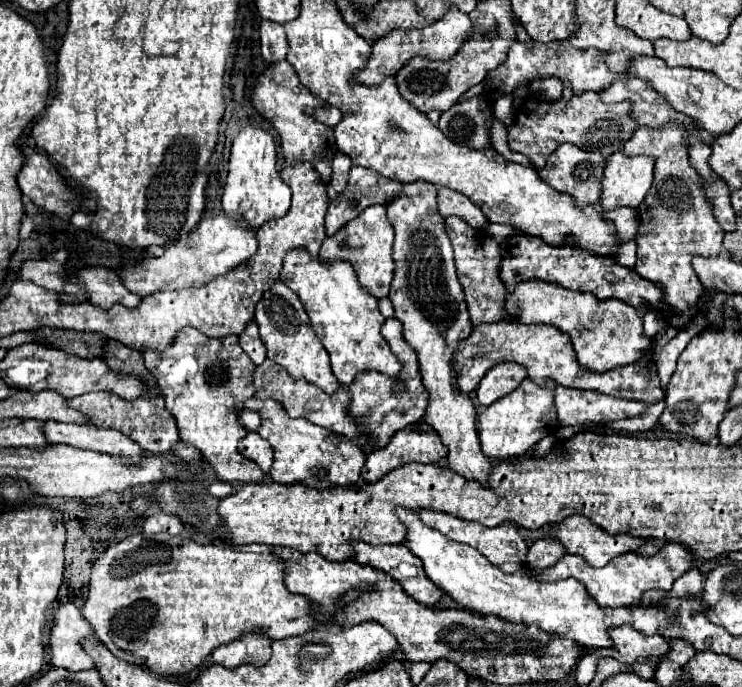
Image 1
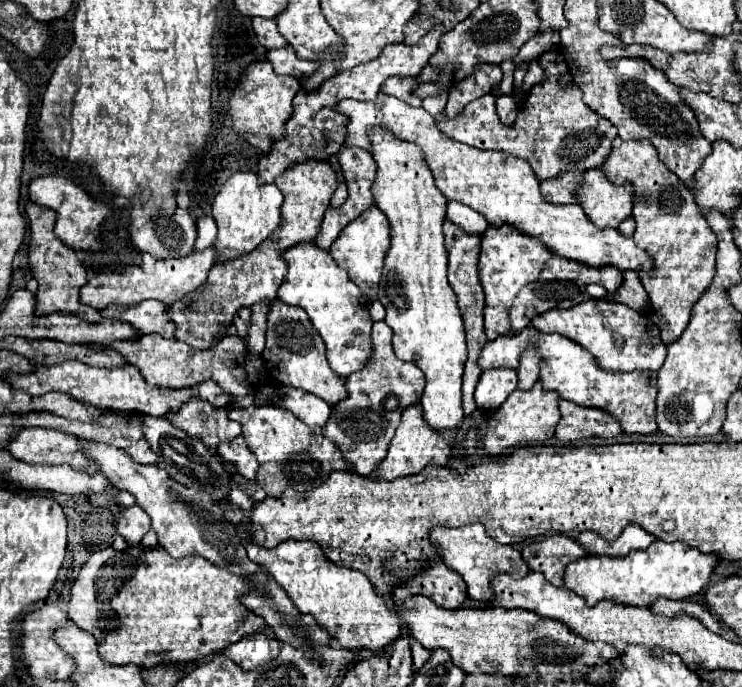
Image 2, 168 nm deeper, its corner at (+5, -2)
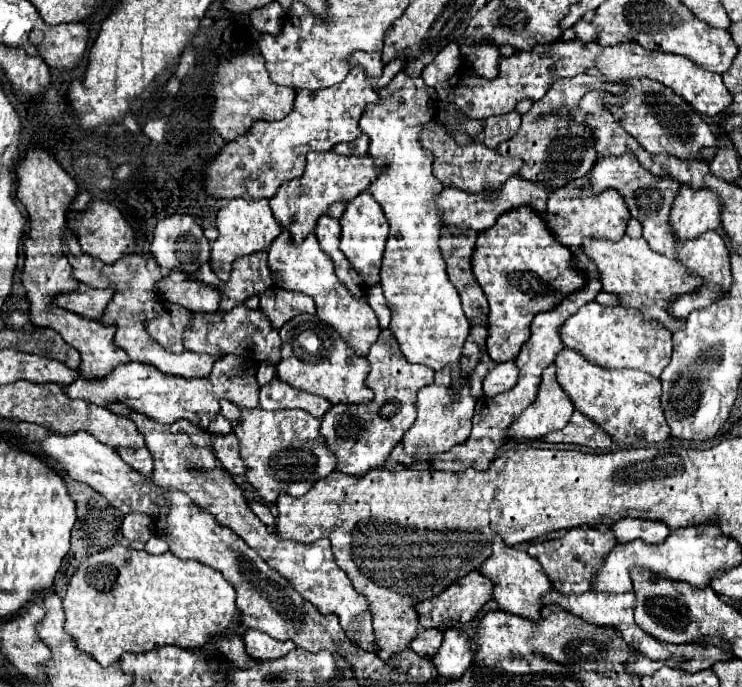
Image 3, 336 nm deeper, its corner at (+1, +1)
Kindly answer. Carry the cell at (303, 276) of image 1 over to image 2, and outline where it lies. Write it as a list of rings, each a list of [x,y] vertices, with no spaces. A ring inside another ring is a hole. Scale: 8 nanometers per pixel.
[[[314,243],[294,245],[284,251],[282,257],[288,263],[288,273],[278,289],[278,299],[288,305],[298,305],[308,313],[312,325],[326,343],[326,357],[334,373],[348,377],[360,371],[372,357],[370,331],[374,325],[364,293],[348,279],[348,273],[336,265],[330,253]]]

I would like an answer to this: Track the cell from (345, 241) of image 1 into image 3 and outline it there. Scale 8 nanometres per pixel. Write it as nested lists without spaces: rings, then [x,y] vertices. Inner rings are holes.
[[[362,192],[354,200],[346,202],[346,210],[340,218],[340,250],[346,254],[350,264],[356,268],[356,272],[364,278],[368,286],[376,284],[380,280],[380,266],[382,266],[382,252],[386,246],[386,236],[388,236],[388,220],[376,204],[376,200],[368,194]]]

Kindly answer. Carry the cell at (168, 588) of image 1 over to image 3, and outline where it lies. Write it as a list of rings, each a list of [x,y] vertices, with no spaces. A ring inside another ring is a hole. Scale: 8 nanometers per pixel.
[[[118,544],[88,556],[72,574],[62,600],[66,614],[64,630],[74,636],[74,642],[82,652],[98,660],[100,666],[110,666],[124,652],[144,654],[162,646],[178,646],[184,650],[202,648],[214,636],[222,634],[230,622],[240,622],[234,600],[236,592],[232,584],[226,582],[220,572],[204,564],[196,564],[196,560],[182,560],[172,552],[154,556]]]

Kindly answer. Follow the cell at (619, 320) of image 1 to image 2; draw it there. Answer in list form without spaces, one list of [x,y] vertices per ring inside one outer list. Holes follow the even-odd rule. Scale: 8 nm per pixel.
[[[588,299],[570,309],[550,309],[532,319],[532,325],[544,333],[560,333],[576,341],[582,349],[594,355],[598,367],[606,371],[634,371],[650,369],[658,371],[666,357],[666,345],[662,345],[660,331],[650,317],[630,309],[628,305],[608,299]]]

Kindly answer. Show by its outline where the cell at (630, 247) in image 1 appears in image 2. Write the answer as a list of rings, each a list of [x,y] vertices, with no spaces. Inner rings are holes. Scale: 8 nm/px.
[[[624,271],[624,283],[622,283],[620,291],[616,293],[616,297],[612,297],[612,301],[624,303],[624,305],[636,309],[638,313],[646,313],[648,305],[650,305],[648,295],[634,271]]]

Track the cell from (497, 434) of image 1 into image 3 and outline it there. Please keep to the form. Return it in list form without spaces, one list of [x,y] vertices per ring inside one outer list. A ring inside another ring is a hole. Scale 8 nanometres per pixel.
[[[550,364],[542,372],[542,386],[534,404],[530,404],[520,414],[520,418],[510,426],[508,432],[514,440],[542,438],[548,432],[564,428],[572,412],[574,412],[574,406],[570,398],[556,382],[556,366]]]

